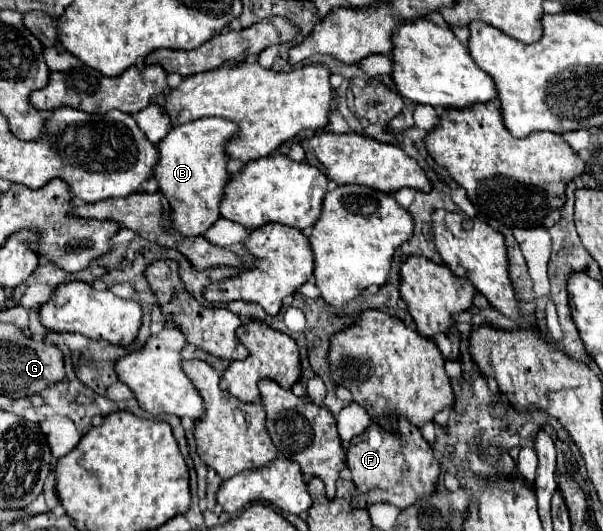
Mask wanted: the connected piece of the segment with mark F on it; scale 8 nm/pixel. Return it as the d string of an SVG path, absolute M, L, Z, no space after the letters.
M398 419L398 435L384 431L380 425L372 423L362 435L350 441L346 451L346 465L356 483L356 493L352 505L366 509L374 503L390 503L400 509L434 495L440 479L440 465L434 459L432 445L422 437L418 427L412 427L406 419Z

